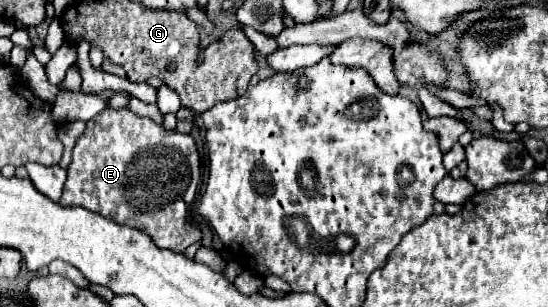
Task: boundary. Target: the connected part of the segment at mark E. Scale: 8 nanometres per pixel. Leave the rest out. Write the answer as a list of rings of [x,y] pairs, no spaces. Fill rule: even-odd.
[[[122,106],[118,110],[104,108],[94,116],[94,120],[86,122],[84,134],[76,140],[74,160],[68,166],[68,178],[60,202],[64,206],[82,206],[86,210],[100,212],[102,216],[118,224],[148,232],[160,248],[184,252],[190,244],[202,238],[200,228],[196,226],[194,216],[190,214],[192,204],[196,200],[198,182],[200,182],[200,154],[190,134],[166,130],[152,118],[134,114],[128,106]]]

